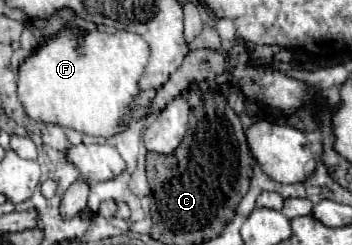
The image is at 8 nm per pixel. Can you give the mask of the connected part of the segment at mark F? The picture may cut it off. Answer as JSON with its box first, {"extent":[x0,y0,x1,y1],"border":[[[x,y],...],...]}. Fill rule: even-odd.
{"extent":[17,25,149,137],"border":[[[65,25],[19,65],[17,95],[25,113],[35,121],[69,127],[93,137],[111,137],[125,129],[125,117],[141,91],[137,81],[147,59],[149,47],[141,35],[129,31],[75,33]]]}

